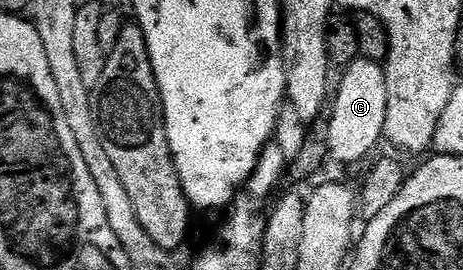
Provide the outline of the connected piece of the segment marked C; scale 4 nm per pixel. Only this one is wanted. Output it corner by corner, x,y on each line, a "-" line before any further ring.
360,58
342,69
333,103
329,108
328,150
330,159
339,164
355,164
363,160
384,139
385,110
387,109
387,73
382,63

